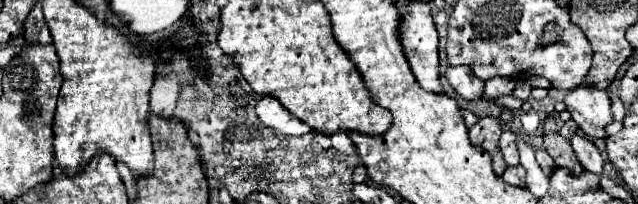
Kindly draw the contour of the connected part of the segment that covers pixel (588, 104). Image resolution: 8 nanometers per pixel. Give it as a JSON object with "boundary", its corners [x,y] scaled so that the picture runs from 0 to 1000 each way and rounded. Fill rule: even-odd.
{"boundary":[[[903,426],[884,475],[897,583],[922,672],[950,672],[947,623],[959,603],[956,475],[931,426]]]}

